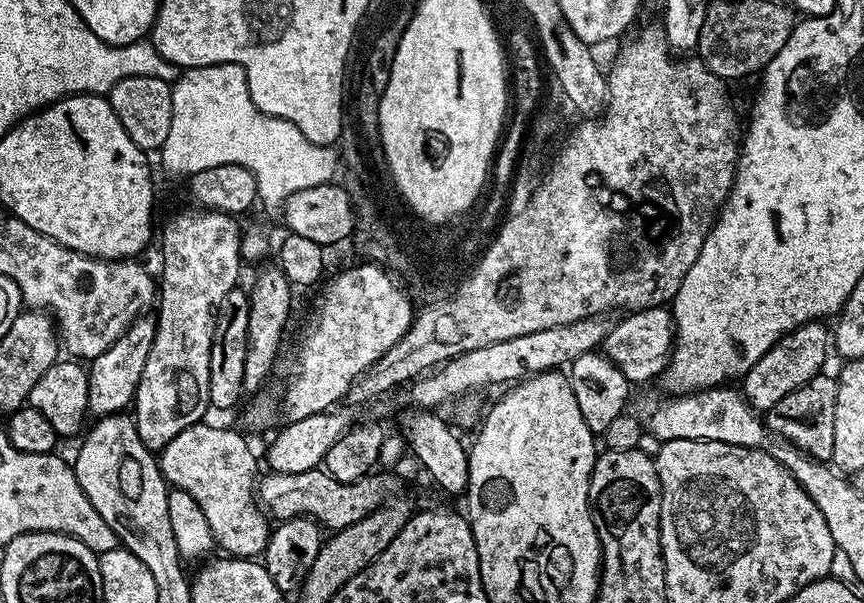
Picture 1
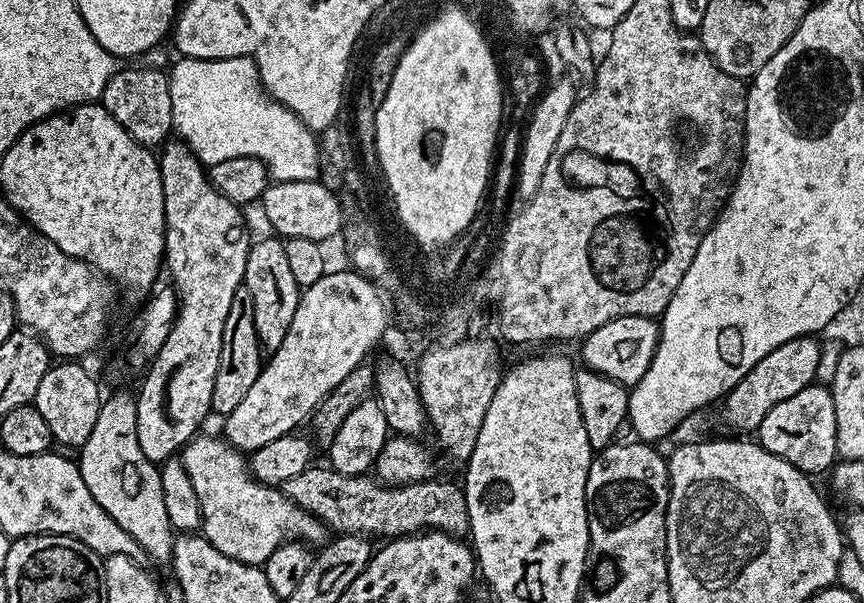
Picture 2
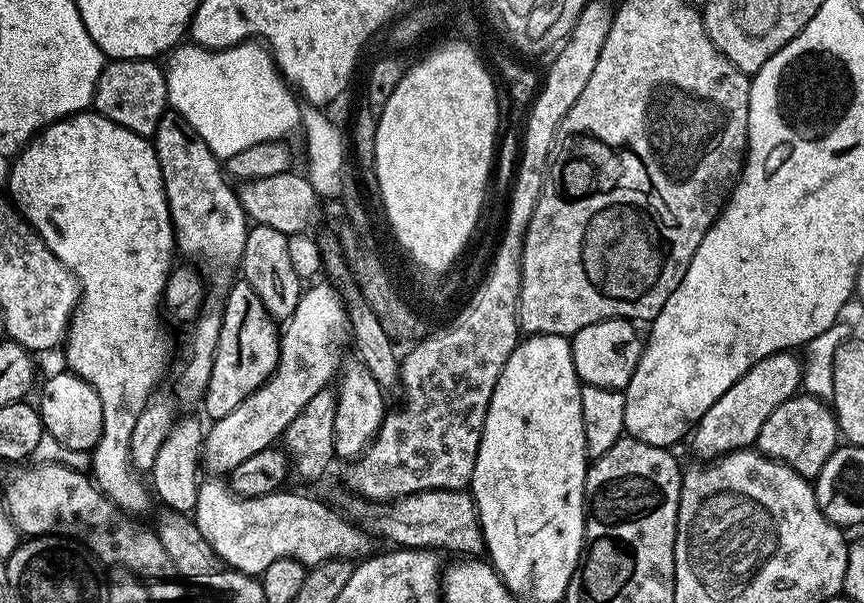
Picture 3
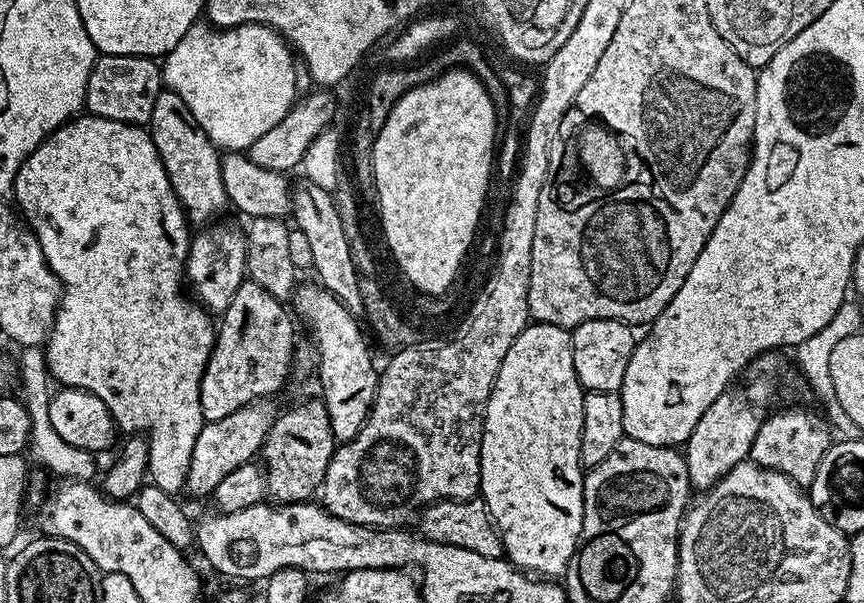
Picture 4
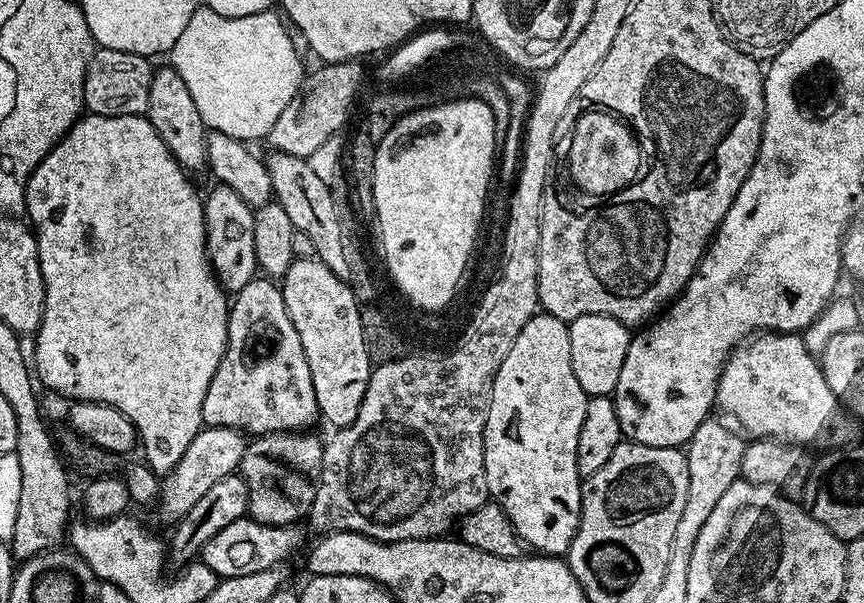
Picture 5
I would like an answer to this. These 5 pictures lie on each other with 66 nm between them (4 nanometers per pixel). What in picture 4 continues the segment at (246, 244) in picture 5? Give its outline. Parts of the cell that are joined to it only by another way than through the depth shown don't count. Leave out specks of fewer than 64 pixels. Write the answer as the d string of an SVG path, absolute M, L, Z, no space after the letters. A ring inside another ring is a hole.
M212 222L203 230L195 233L188 246L186 280L192 283L191 295L209 313L222 314L234 298L238 286L244 283L248 267L246 266L246 232L236 224Z

